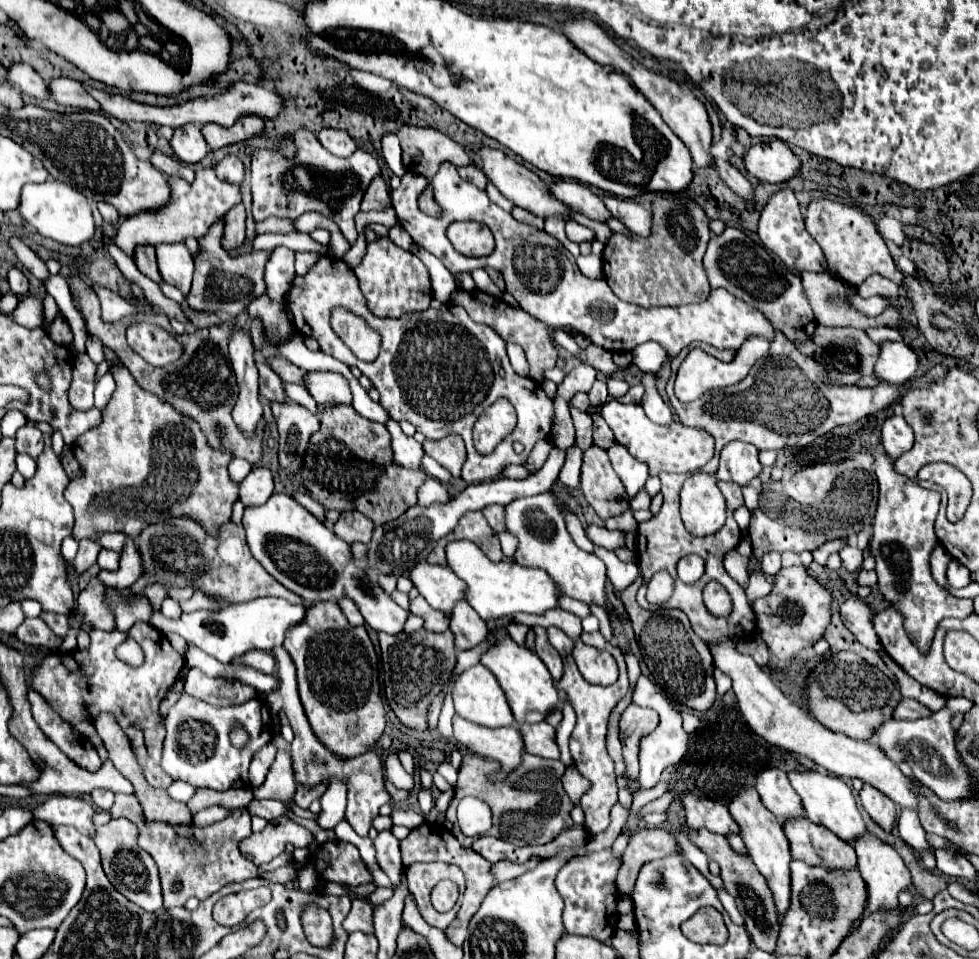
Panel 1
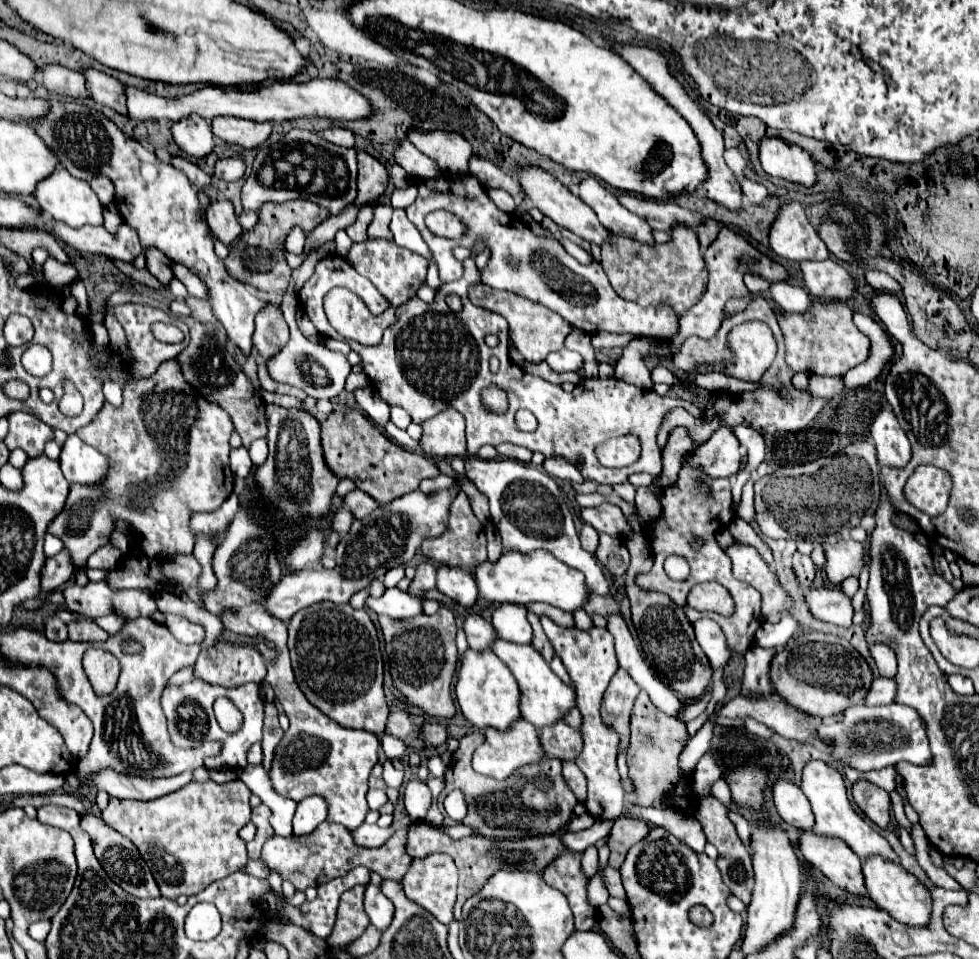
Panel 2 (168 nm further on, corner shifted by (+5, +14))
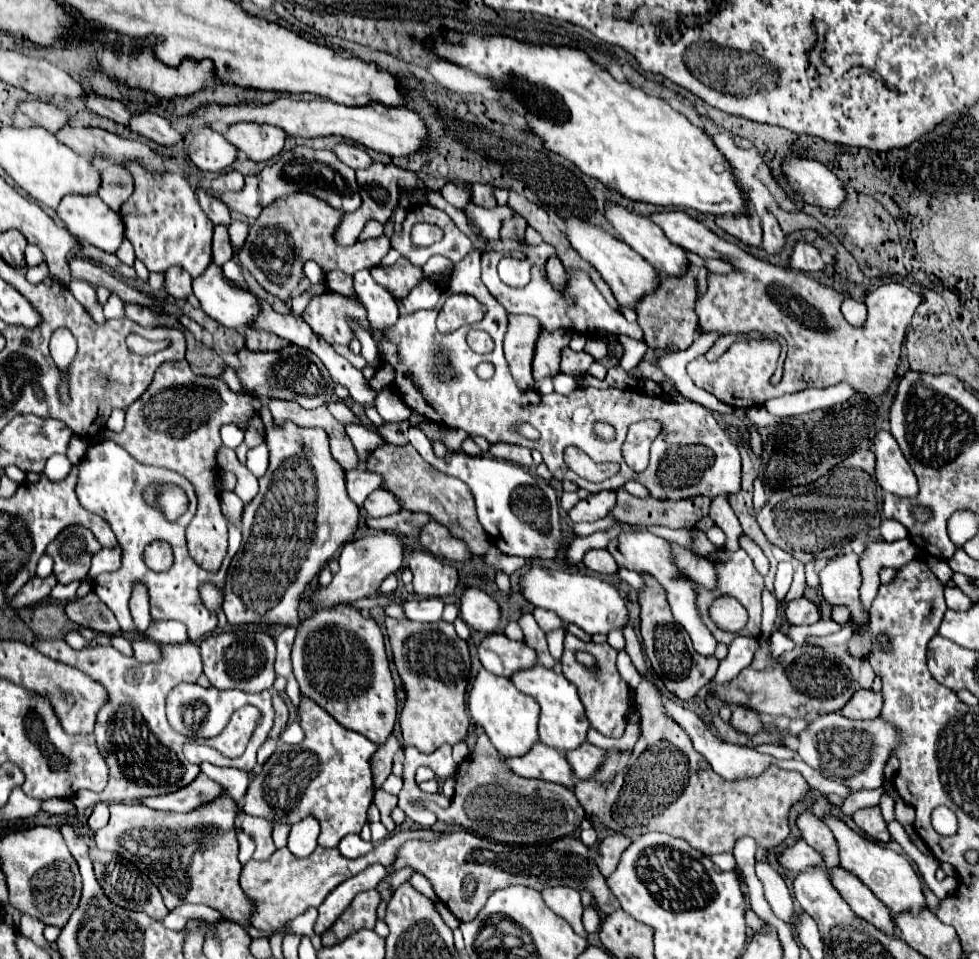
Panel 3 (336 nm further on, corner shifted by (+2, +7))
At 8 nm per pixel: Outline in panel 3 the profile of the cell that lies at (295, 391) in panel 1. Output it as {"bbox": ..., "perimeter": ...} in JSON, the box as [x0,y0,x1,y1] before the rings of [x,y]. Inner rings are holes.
{"bbox":[344,423,384,459],"perimeter":[[[344,423],[344,429],[348,433],[348,437],[352,439],[356,451],[358,451],[358,457],[360,459],[366,459],[370,455],[370,449],[378,447],[384,443],[384,439],[376,433],[372,433],[370,429],[366,429],[364,425],[358,425],[358,423]]]}

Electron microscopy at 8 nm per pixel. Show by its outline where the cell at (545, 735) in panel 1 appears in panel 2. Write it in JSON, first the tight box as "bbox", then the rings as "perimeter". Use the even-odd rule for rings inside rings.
{"bbox":[541,722,583,760],"perimeter":[[[557,722],[557,726],[549,726],[549,730],[541,730],[541,744],[549,758],[559,760],[575,760],[583,750],[583,736],[579,730],[567,726],[565,722]]]}

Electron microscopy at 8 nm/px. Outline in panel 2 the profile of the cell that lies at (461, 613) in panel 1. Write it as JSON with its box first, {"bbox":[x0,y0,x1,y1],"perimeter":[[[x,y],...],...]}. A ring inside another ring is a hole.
{"bbox":[463,614,497,652],"perimeter":[[[469,614],[463,624],[463,630],[467,634],[469,648],[479,650],[479,652],[489,650],[493,646],[493,642],[497,640],[497,630],[493,628],[493,624],[485,622],[479,614]]]}

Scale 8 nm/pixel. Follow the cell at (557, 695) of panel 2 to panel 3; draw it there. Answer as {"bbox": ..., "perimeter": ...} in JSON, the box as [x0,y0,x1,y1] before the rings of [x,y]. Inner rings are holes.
{"bbox":[512,665,590,751],"perimeter":[[[534,665],[532,669],[520,669],[520,673],[514,673],[512,683],[526,695],[534,697],[534,701],[540,705],[540,721],[538,721],[538,735],[540,741],[548,747],[554,747],[558,751],[576,749],[580,743],[586,741],[586,731],[590,727],[582,701],[578,697],[578,691],[558,669],[546,669],[542,665]]]}

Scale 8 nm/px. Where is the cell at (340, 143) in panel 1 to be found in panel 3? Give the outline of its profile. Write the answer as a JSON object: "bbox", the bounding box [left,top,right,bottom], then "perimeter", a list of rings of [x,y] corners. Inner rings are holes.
{"bbox":[332,143,372,169],"perimeter":[[[338,143],[334,145],[332,149],[348,167],[352,169],[364,169],[372,163],[370,155],[366,153],[364,147],[358,147],[358,145],[348,145],[348,143]]]}

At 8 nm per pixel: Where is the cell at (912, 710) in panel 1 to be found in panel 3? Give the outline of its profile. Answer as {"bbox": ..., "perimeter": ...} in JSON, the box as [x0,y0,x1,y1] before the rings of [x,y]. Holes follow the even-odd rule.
{"bbox":[842,689,884,719],"perimeter":[[[860,689],[846,703],[846,707],[842,709],[842,715],[850,719],[874,719],[880,715],[882,703],[884,703],[884,697],[880,691],[876,693],[872,689]]]}

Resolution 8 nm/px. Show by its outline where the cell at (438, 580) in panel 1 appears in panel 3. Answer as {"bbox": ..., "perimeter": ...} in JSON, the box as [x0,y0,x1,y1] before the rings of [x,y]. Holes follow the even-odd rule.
{"bbox":[460,587,498,633],"perimeter":[[[466,587],[460,597],[460,617],[476,631],[492,633],[498,627],[498,603],[488,597],[480,587]]]}

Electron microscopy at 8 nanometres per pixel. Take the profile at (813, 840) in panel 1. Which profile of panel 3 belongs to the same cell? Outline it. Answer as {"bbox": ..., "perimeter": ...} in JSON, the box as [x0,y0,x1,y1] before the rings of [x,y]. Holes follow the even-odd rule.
{"bbox":[828,865,894,935],"perimeter":[[[836,865],[836,869],[828,869],[828,875],[834,889],[842,893],[842,897],[846,899],[846,903],[852,907],[856,915],[864,917],[884,933],[890,935],[894,933],[890,911],[880,899],[876,899],[876,895],[858,877],[852,877],[852,873],[848,873],[848,869],[840,865]]]}

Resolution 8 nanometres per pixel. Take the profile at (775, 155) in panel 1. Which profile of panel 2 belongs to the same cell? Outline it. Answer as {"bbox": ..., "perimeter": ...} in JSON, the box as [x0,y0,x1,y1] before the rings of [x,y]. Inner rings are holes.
{"bbox":[759,138,817,188],"perimeter":[[[763,138],[759,148],[759,160],[769,176],[795,182],[811,188],[817,182],[815,162],[801,146],[787,144],[781,138]]]}

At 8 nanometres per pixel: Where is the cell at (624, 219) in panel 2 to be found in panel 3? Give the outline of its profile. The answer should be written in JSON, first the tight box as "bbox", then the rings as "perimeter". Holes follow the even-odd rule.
{"bbox":[608,203,688,275],"perimeter":[[[614,203],[614,205],[608,205],[608,223],[614,227],[614,233],[618,237],[622,237],[622,241],[628,243],[638,255],[642,255],[658,273],[682,275],[686,271],[686,265],[688,265],[686,251],[680,245],[670,243],[666,239],[666,235],[662,233],[662,229],[656,223],[652,223],[648,217],[636,215],[636,213],[620,207],[618,203]]]}

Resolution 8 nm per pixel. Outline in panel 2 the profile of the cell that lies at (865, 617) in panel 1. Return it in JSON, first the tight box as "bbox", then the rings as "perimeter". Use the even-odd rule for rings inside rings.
{"bbox":[805,588,853,628],"perimeter":[[[809,588],[805,592],[805,602],[813,618],[835,624],[835,626],[843,626],[843,628],[851,626],[851,618],[853,618],[851,600],[839,588],[831,588],[831,590]]]}

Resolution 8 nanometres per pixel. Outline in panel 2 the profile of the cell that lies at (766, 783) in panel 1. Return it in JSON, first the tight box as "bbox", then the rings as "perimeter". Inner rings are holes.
{"bbox":[773,780,815,830],"perimeter":[[[777,780],[773,786],[773,798],[779,816],[797,830],[811,830],[815,824],[815,816],[811,812],[809,800],[801,794],[801,788],[787,782]]]}

